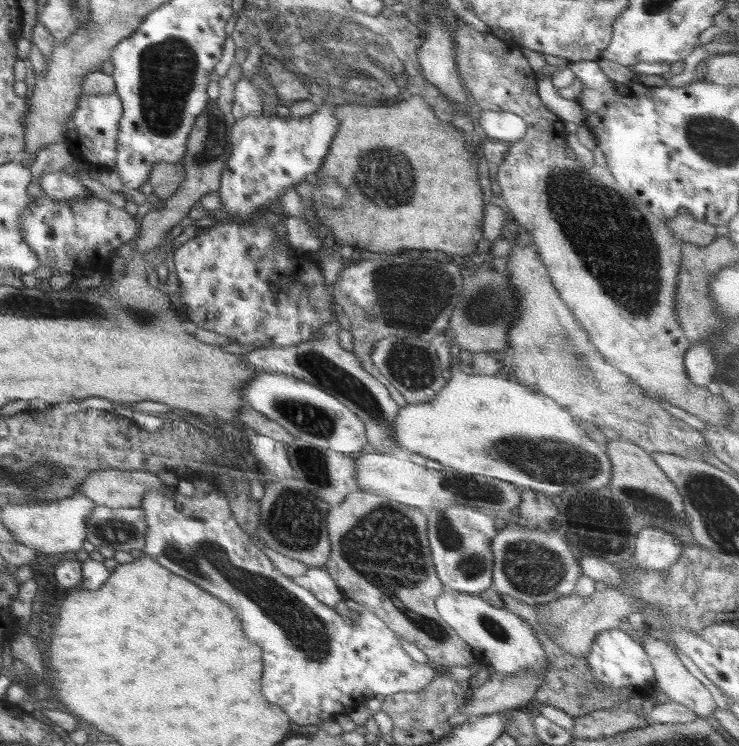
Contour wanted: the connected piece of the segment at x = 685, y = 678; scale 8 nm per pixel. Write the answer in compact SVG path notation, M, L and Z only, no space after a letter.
M641 632L640 644L644 647L652 663L655 677L654 683L661 688L662 692L668 696L670 701L683 704L686 708L692 710L692 712L696 712L701 718L712 714L712 712L716 710L716 702L712 699L710 691L706 689L706 686L704 686L698 678L694 678L694 676L690 674L682 661L678 658L678 655L673 652L666 641L657 639L651 634Z

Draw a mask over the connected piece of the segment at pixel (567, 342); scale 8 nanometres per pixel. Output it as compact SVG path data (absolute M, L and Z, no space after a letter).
M513 244L508 255L506 270L508 270L508 281L516 291L516 297L522 300L520 308L522 314L518 320L512 322L512 330L508 334L510 346L506 350L496 352L482 352L482 354L470 354L466 350L460 350L459 367L466 374L494 375L504 374L506 378L520 382L524 386L536 386L542 394L548 394L559 406L564 406L572 417L578 421L590 422L592 425L604 425L616 431L620 437L640 446L647 453L667 453L682 456L702 458L708 451L708 439L703 434L674 418L670 412L662 408L661 404L650 399L634 382L628 374L620 372L612 364L608 364L596 346L588 340L588 332L584 326L576 320L572 310L562 300L558 291L552 286L552 279L544 266L542 259L538 256L535 247L531 244L520 246Z

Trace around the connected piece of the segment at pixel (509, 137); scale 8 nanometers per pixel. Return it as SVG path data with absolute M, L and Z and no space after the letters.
M480 112L479 124L486 132L488 140L496 139L509 144L519 144L527 132L526 121L522 117L509 112Z

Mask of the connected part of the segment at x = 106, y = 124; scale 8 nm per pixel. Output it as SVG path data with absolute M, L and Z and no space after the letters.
M118 93L86 95L82 94L78 106L68 120L68 132L65 142L68 144L72 156L81 163L95 168L114 169L116 153L118 152L118 129L123 116L123 102Z

